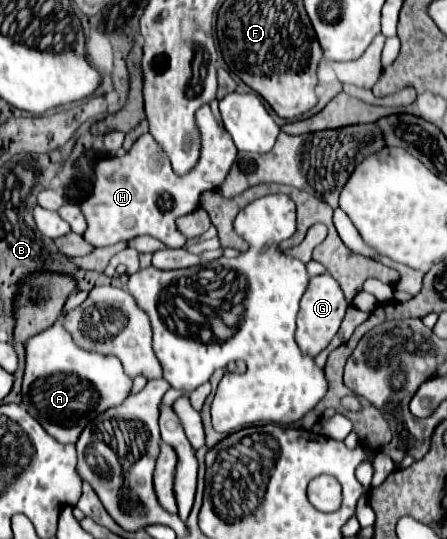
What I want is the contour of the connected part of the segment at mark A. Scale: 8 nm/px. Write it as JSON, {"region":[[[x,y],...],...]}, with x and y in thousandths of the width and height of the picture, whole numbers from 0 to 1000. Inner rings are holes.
{"region":[[[136,594],[110,612],[56,635],[56,694],[47,738],[60,764],[136,824],[168,824],[181,798],[230,761],[262,753],[289,735],[293,701],[275,690],[257,660],[226,660],[181,649],[154,620],[145,620]]]}

